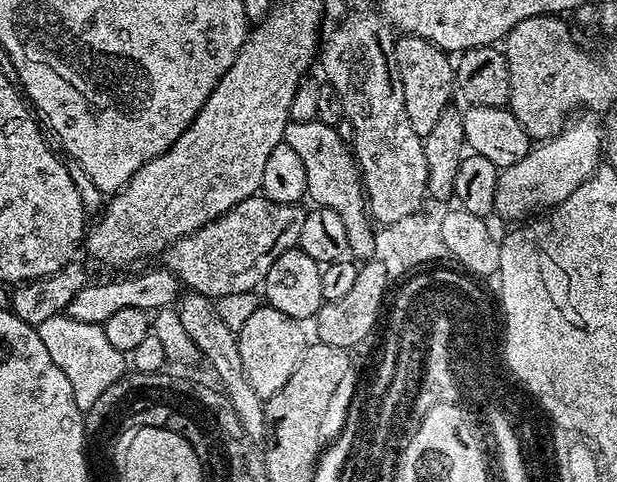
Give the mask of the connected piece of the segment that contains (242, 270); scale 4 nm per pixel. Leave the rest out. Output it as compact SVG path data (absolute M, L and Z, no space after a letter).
M258 193L239 201L227 213L223 213L215 221L203 225L195 233L172 243L159 256L160 266L175 273L180 282L190 292L205 295L212 301L226 297L228 294L256 292L271 273L271 265L283 257L283 253L294 250L299 241L299 233L303 229L306 208L296 203L276 203Z

